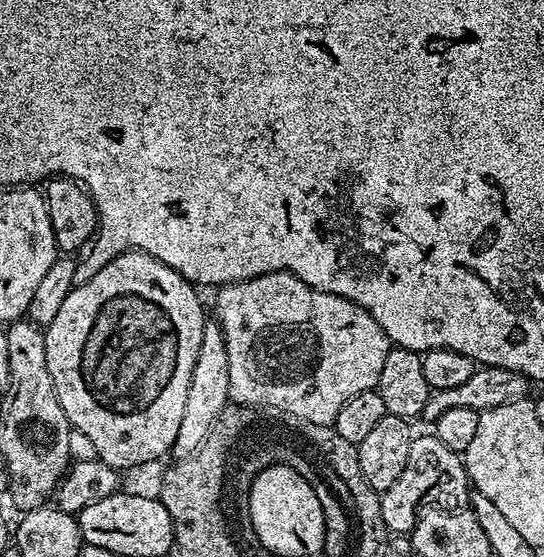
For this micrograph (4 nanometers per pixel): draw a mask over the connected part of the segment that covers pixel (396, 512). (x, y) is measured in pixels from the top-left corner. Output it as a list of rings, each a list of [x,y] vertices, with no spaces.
[[[436,435],[414,436],[407,467],[391,487],[381,493],[383,519],[390,534],[412,534],[419,514],[426,507],[455,509],[464,506],[471,497],[469,471],[465,468],[462,454],[440,441]]]

